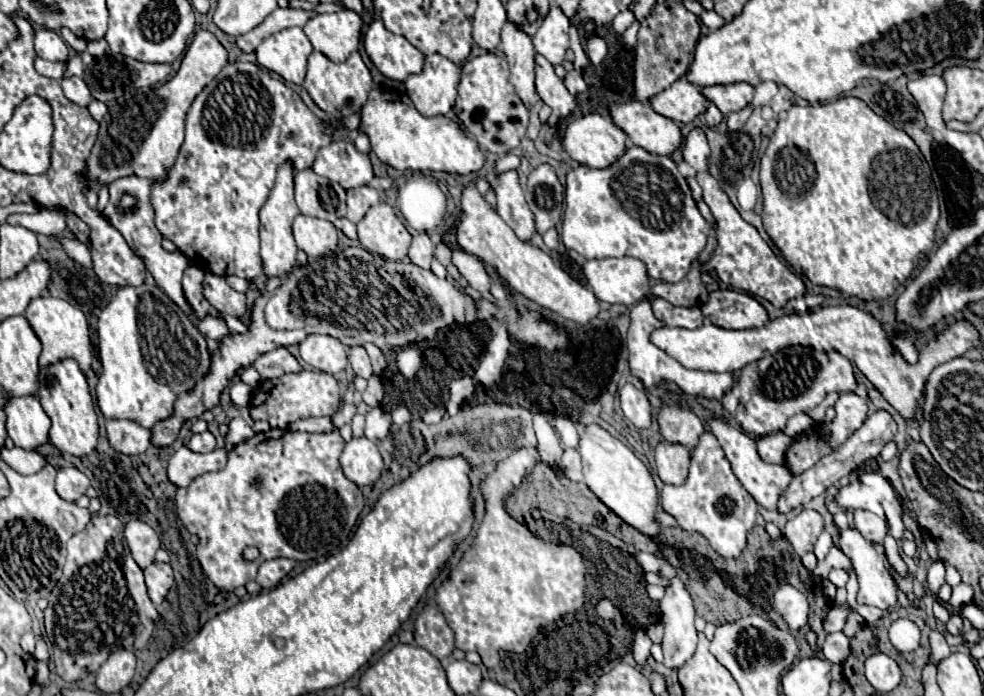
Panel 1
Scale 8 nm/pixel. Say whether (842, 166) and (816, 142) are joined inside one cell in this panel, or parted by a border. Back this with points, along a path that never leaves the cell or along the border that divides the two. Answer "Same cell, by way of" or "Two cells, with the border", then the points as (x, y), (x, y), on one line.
Same cell, by way of (830, 151)

